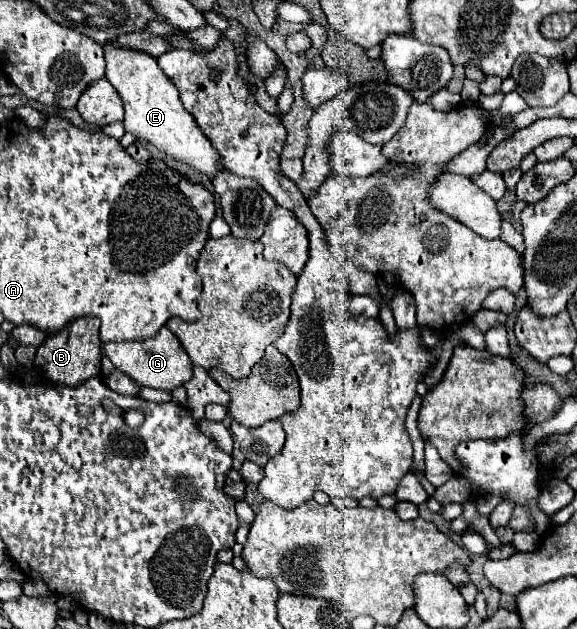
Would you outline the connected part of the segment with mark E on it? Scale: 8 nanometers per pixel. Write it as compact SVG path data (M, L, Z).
M113 42L103 44L103 50L107 62L105 78L115 86L123 100L125 132L135 134L139 140L157 146L167 156L187 162L189 166L195 166L199 172L209 174L213 178L221 170L219 154L215 152L215 148L211 148L207 136L197 128L195 120L183 108L177 88L167 80L167 76L163 76L163 70L157 66L157 60L153 56L147 56L145 52L127 50Z

